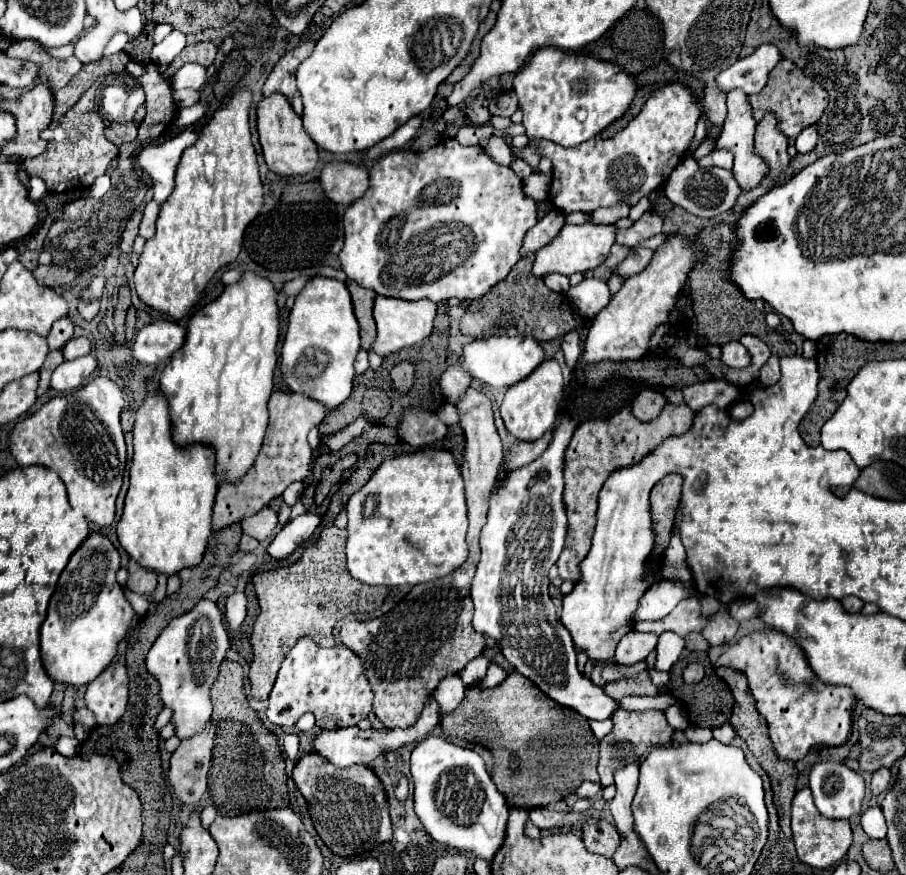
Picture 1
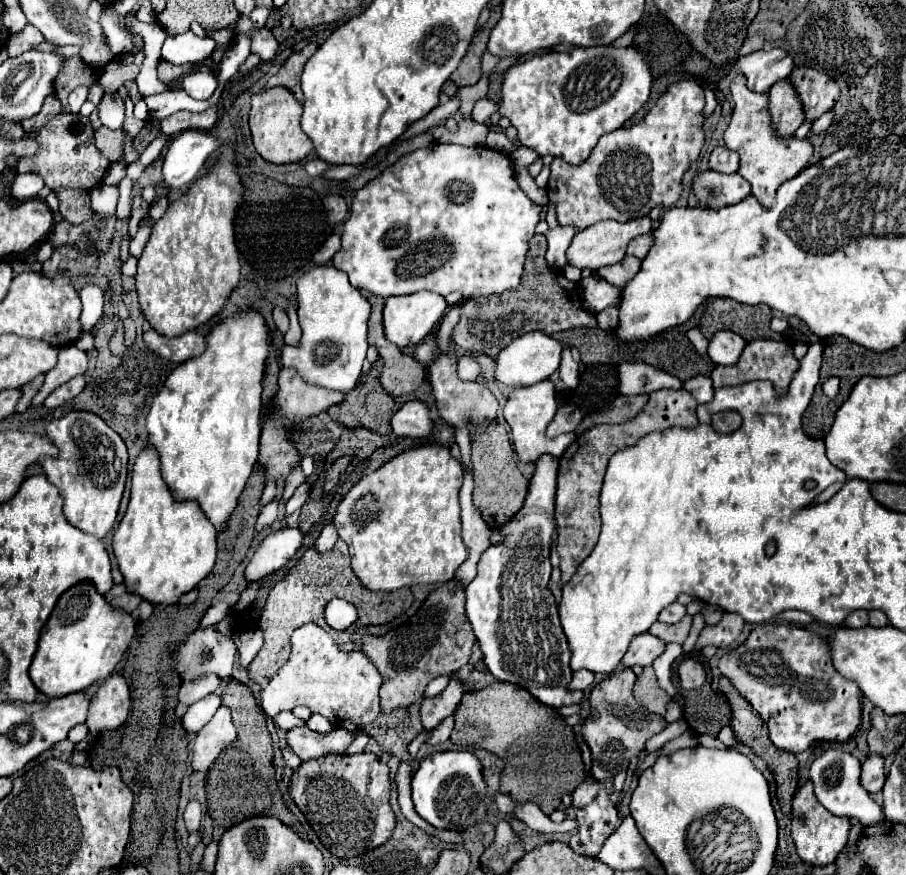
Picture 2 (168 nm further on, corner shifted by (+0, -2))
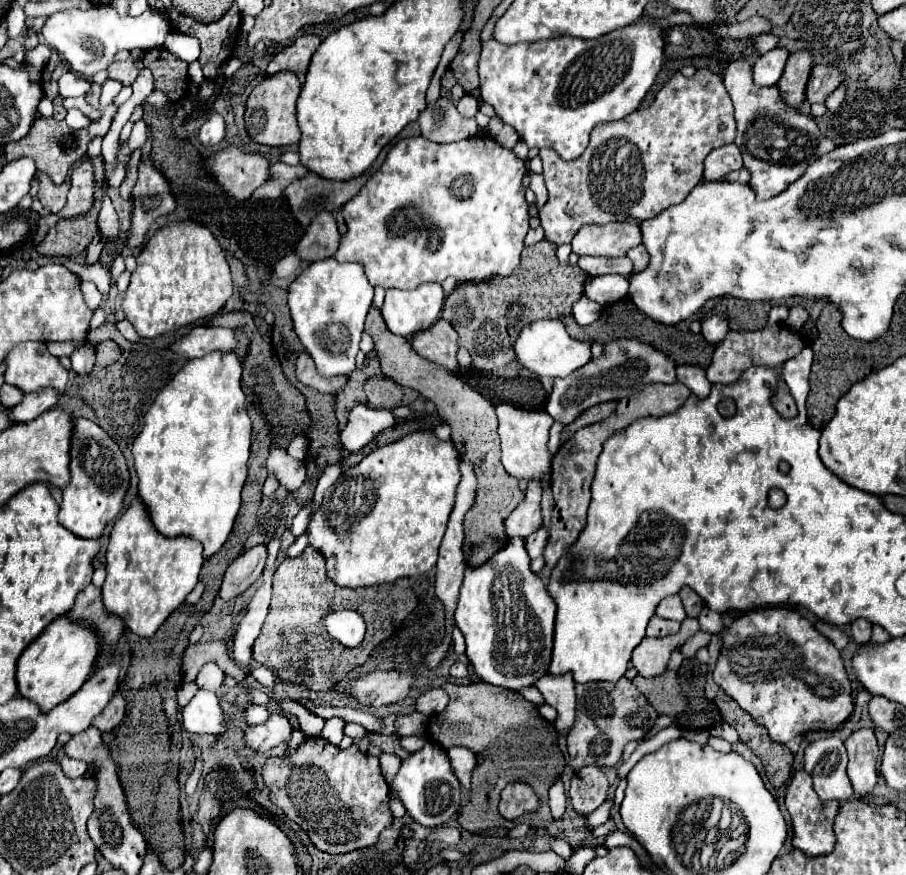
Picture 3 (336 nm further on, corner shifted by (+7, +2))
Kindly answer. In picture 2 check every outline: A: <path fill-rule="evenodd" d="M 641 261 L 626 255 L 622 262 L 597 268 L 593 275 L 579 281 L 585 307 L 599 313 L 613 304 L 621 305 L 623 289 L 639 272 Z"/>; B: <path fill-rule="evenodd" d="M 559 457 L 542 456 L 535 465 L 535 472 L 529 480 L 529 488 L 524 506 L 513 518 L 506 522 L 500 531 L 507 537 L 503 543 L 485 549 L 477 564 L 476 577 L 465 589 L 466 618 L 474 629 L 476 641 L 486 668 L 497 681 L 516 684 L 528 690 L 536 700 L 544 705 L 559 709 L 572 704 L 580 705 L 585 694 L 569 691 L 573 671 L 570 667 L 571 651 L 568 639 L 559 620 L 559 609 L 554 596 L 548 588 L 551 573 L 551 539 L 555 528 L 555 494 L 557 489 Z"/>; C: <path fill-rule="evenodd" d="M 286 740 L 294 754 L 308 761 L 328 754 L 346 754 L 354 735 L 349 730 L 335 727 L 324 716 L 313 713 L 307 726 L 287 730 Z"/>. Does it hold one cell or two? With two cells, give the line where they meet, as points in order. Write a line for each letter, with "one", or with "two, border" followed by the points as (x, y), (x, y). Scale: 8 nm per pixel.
A: two, border (594, 274), (610, 284), (623, 288)
B: one
C: two, border (306, 727), (323, 734), (333, 730), (335, 727)

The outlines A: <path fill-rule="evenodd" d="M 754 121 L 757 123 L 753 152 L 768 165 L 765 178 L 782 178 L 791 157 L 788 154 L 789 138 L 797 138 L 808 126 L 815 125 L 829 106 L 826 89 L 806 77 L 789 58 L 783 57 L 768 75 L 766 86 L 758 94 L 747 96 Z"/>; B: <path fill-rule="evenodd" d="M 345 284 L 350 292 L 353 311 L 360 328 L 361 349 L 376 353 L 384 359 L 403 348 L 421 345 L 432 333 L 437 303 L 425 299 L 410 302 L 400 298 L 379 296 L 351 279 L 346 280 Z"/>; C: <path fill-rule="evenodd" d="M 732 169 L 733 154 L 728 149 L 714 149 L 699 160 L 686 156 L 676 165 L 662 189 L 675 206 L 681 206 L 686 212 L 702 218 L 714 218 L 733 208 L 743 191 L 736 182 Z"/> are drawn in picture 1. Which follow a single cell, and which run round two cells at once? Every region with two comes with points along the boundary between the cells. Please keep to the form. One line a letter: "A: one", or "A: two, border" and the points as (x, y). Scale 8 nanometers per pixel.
A: two, border (757, 123), (769, 112), (775, 118), (777, 128), (788, 138)
B: two, border (377, 295), (373, 300), (372, 306), (375, 335), (372, 338), (369, 350)
C: two, border (697, 160), (696, 162), (701, 166), (719, 166), (731, 169)

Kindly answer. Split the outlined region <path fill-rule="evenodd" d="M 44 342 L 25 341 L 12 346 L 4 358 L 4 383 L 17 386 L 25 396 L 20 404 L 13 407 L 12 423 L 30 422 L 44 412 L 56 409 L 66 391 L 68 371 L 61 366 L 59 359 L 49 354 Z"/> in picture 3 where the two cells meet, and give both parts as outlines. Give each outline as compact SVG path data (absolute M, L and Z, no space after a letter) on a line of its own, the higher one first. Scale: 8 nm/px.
M25 341L12 346L4 358L4 383L17 386L24 393L38 392L42 388L53 387L64 393L68 381L68 371L59 359L49 354L44 342Z
M53 387L42 388L38 392L25 393L23 401L13 407L12 423L30 422L44 412L56 409L62 400L62 393Z

